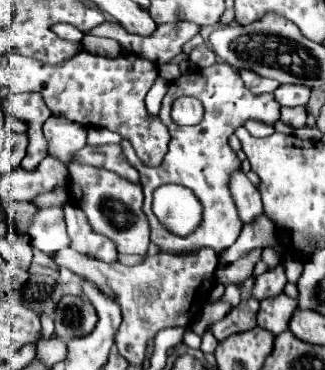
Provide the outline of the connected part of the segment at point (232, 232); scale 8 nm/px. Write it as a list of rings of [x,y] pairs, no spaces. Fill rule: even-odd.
[[[225,62],[213,64],[209,68],[195,68],[189,74],[173,80],[169,84],[169,92],[165,94],[163,104],[161,104],[161,122],[169,128],[169,134],[171,134],[169,150],[167,150],[163,162],[159,166],[153,166],[153,168],[145,166],[137,158],[133,146],[127,140],[121,142],[123,154],[127,156],[127,160],[141,174],[141,186],[143,186],[143,194],[145,194],[143,210],[145,210],[145,214],[149,218],[149,224],[151,224],[151,242],[155,242],[161,250],[171,252],[171,254],[193,252],[193,250],[203,248],[203,246],[209,246],[219,254],[221,250],[229,248],[239,238],[243,222],[237,216],[237,208],[235,208],[233,198],[231,198],[229,188],[227,188],[229,174],[241,166],[237,154],[227,144],[227,138],[233,134],[233,130],[237,126],[243,126],[247,120],[259,120],[259,122],[265,122],[265,124],[273,126],[277,122],[277,118],[279,118],[279,104],[277,104],[275,96],[273,94],[257,96],[257,94],[251,94],[249,90],[245,90],[245,86],[241,82],[241,76],[239,76],[239,70],[225,64]],[[181,96],[193,96],[193,98],[201,100],[201,104],[205,108],[205,116],[203,116],[201,124],[197,124],[197,126],[179,126],[179,124],[173,122],[171,104],[175,102],[175,98],[181,98]],[[163,184],[187,186],[201,200],[203,220],[197,226],[197,230],[191,232],[189,236],[171,234],[157,220],[157,216],[153,214],[153,210],[151,210],[153,192]]]

